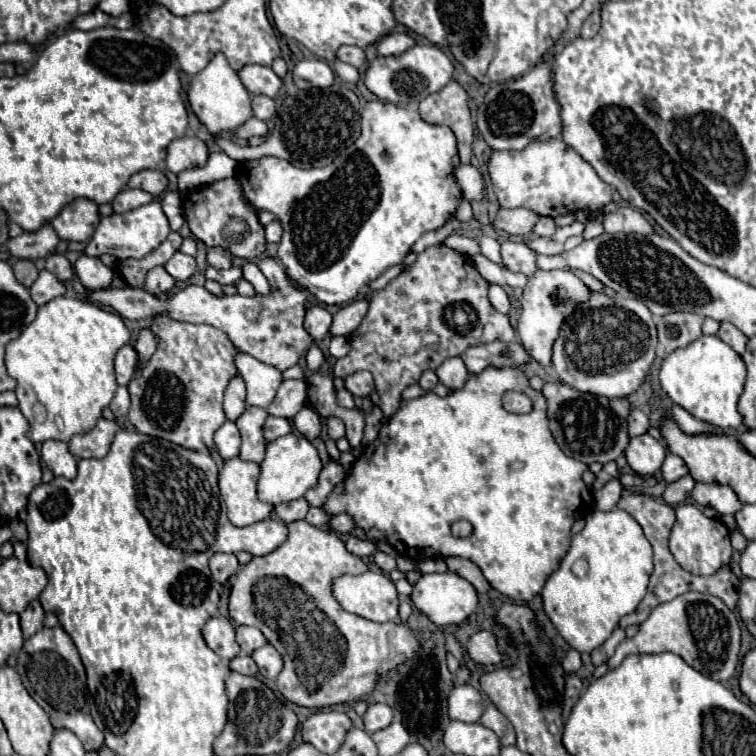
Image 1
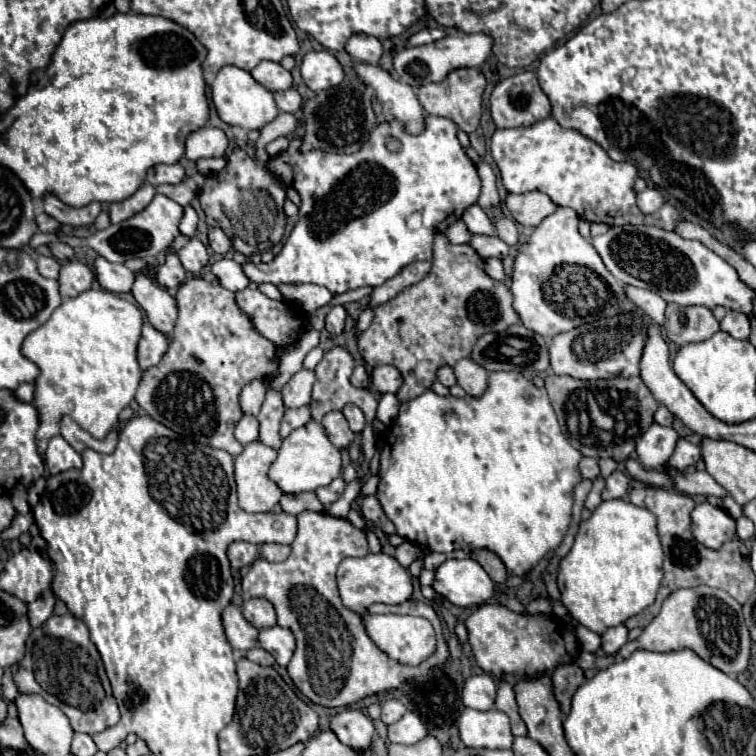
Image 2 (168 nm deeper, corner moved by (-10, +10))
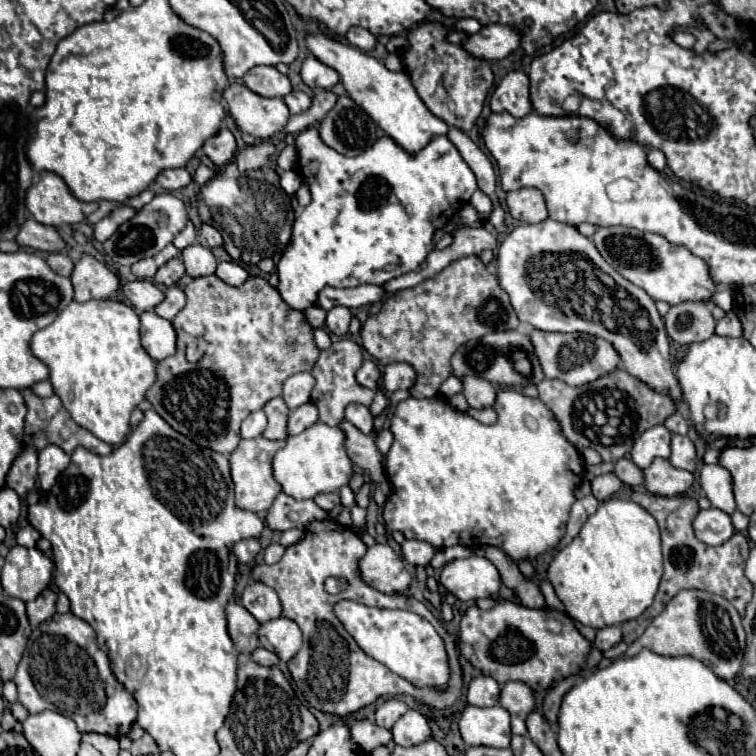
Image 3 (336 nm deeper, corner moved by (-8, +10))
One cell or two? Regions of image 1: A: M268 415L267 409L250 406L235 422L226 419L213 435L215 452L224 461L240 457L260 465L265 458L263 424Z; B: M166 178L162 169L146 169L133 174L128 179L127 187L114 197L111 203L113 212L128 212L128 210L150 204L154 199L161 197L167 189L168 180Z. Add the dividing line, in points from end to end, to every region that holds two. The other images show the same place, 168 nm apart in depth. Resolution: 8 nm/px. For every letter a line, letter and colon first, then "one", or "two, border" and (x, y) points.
A: two, border (235, 422), (240, 436), (239, 456)
B: two, border (127, 187), (139, 188), (156, 197)

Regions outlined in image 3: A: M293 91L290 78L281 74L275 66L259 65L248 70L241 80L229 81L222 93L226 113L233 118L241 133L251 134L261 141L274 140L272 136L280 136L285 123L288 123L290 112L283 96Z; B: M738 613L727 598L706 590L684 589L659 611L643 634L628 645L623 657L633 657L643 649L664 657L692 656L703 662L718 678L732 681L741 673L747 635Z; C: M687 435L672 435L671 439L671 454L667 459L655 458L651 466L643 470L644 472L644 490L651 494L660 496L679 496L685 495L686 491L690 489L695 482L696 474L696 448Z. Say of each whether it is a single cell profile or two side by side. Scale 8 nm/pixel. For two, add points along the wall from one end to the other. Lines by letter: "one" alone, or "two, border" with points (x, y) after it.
A: two, border (239, 80), (261, 95), (282, 97)
B: one
C: two, border (666, 459), (675, 467), (687, 469), (695, 473)

